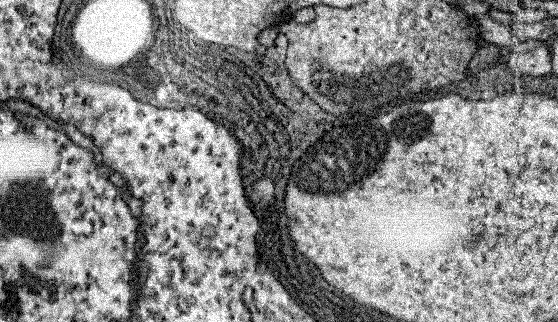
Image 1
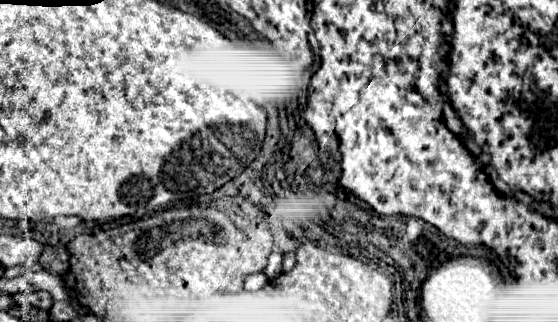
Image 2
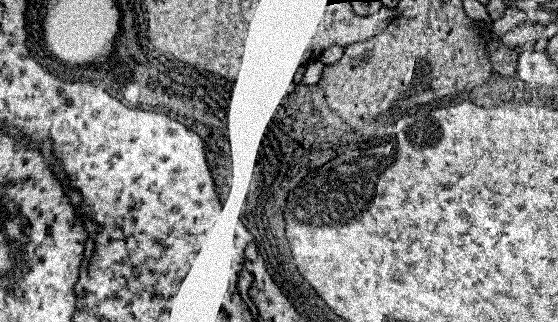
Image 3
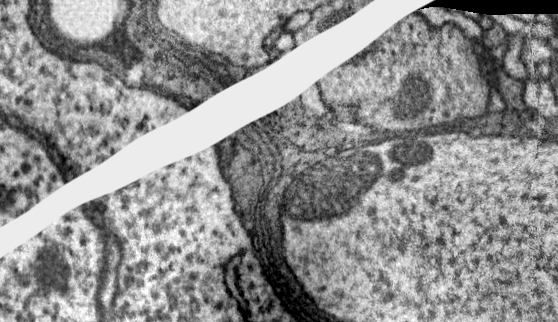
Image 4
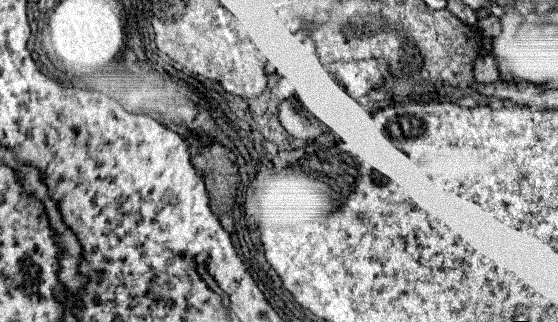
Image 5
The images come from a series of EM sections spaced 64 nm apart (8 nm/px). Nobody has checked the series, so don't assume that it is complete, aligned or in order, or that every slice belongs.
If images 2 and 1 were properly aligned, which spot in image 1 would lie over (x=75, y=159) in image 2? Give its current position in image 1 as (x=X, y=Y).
(x=469, y=158)

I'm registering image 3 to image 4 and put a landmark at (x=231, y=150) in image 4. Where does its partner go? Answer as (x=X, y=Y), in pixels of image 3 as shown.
(x=206, y=141)

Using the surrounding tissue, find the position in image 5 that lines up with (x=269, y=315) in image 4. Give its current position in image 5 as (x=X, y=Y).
(x=255, y=308)

